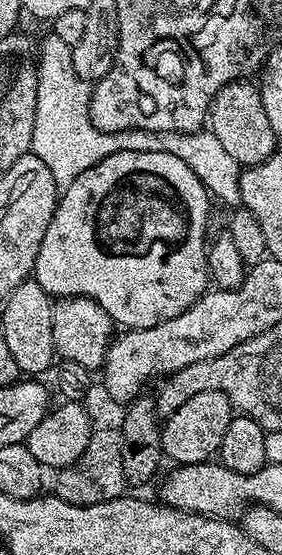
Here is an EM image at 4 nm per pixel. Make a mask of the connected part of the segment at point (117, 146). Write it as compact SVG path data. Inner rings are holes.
M51 33L45 34L44 40L38 43L38 105L36 106L36 116L34 117L34 133L32 134L31 154L38 157L38 161L46 164L46 169L50 169L50 174L54 176L57 188L63 189L74 185L74 181L86 169L98 165L106 157L110 157L119 151L137 151L138 153L170 153L178 157L178 161L186 161L190 169L202 181L202 185L208 190L209 196L215 197L221 204L229 209L241 206L240 201L240 172L242 170L240 162L230 153L226 153L226 148L218 142L218 137L210 129L193 131L190 135L183 135L181 131L114 131L105 133L98 130L92 124L90 117L90 101L92 100L93 84L87 83L78 73L74 73L72 64L72 47L66 45L66 41Z

